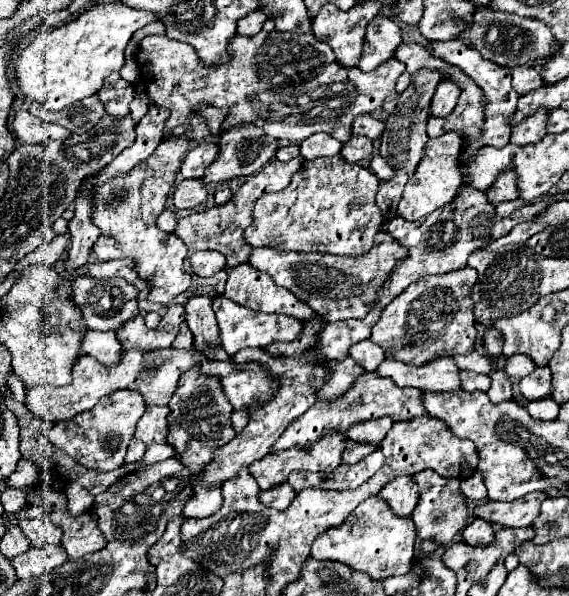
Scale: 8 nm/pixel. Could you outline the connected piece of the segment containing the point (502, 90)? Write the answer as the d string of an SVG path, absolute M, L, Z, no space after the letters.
M451 39L451 41L437 41L437 43L431 43L433 45L433 51L439 59L459 67L463 73L467 73L483 91L483 99L485 99L485 123L483 123L483 131L481 131L481 137L477 139L469 139L465 141L461 153L459 153L459 165L463 161L467 161L471 155L475 155L475 151L479 151L481 147L505 147L509 143L509 137L511 137L511 127L509 127L509 119L511 119L511 113L515 113L515 105L517 105L517 99L519 95L515 93L515 89L511 87L511 71L505 69L505 67L499 67L495 65L493 61L487 61L483 59L477 49L471 49L471 45L463 45L463 41L459 39Z

